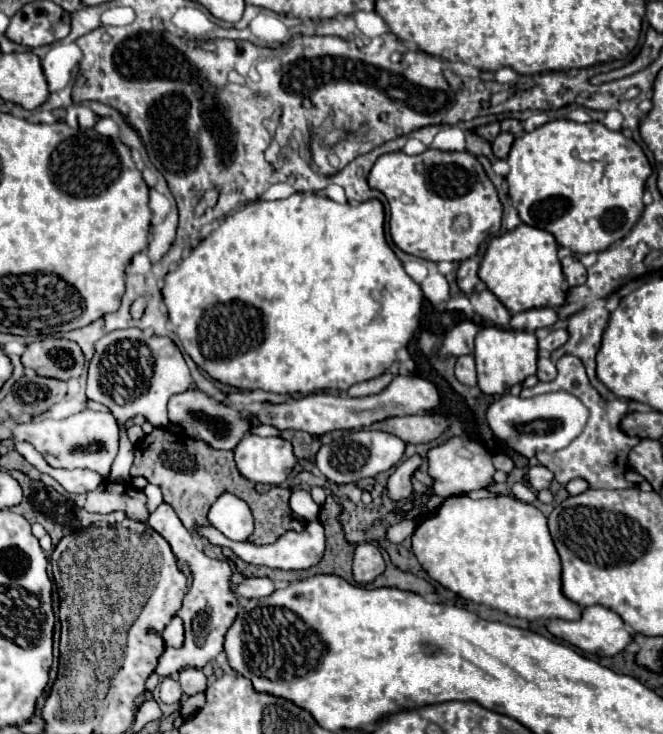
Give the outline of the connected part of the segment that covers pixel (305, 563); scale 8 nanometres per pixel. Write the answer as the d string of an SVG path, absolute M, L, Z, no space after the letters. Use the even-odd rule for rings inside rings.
M315 520L315 522L309 522L301 532L285 532L273 544L255 546L255 544L247 544L247 542L245 544L231 542L229 548L241 560L245 560L249 564L259 564L259 566L269 566L269 568L281 568L281 570L299 570L299 568L311 568L311 566L315 566L323 558L323 554L325 554L325 534L323 534L323 526Z

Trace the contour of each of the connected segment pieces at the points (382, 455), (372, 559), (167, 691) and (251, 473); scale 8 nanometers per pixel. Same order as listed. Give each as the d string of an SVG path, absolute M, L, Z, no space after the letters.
M355 430L339 440L321 446L321 450L315 456L315 464L327 480L345 486L345 484L357 484L363 478L373 478L379 472L389 470L401 460L403 452L405 452L405 442L393 434L379 430Z
M359 544L353 560L353 578L357 582L371 582L385 570L383 556L375 544Z
M163 678L161 682L161 700L165 704L175 704L181 700L181 686L177 684L175 678Z
M247 434L233 452L239 472L255 484L279 486L289 478L297 462L291 442L279 436L261 438Z

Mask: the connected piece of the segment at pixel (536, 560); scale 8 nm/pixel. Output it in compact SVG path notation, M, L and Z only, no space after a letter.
M467 494L449 496L431 516L417 524L417 530L411 536L411 552L417 556L429 578L465 600L525 620L577 620L581 616L581 608L561 592L561 562L547 530L547 518L533 504L521 502L513 496L495 496L483 500L473 500Z

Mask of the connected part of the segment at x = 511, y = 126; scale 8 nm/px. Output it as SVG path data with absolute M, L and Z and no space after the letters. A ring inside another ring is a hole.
M505 118L501 122L501 132L510 132L513 136L521 136L523 134L523 126L519 120L515 118Z

